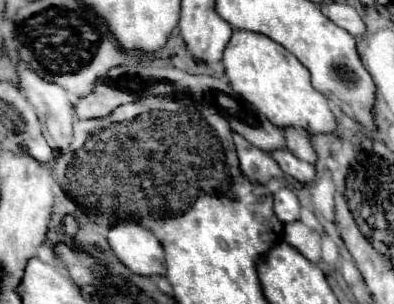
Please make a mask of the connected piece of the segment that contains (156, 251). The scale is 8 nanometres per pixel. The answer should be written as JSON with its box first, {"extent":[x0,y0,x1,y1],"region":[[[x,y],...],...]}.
{"extent":[108,222,164,276],"region":[[[124,222],[108,230],[108,244],[116,258],[134,274],[164,276],[164,250],[158,238],[136,222]]]}

